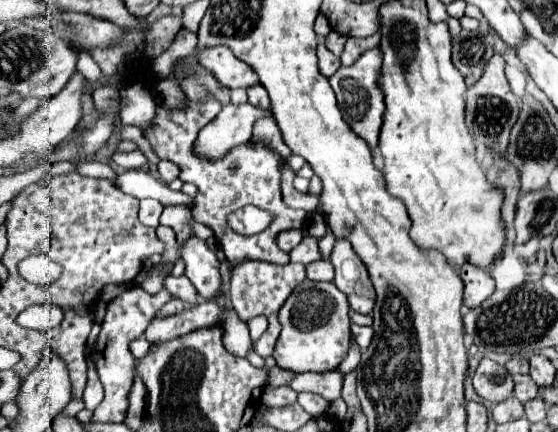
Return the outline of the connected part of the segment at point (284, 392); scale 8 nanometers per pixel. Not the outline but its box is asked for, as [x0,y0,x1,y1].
[262,387,298,407]

